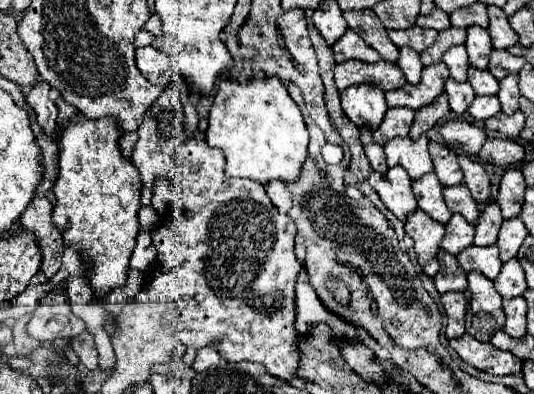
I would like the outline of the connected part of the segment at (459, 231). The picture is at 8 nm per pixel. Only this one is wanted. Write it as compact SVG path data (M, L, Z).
M453 214L451 220L445 224L447 234L441 242L441 248L449 254L459 254L461 250L465 250L467 246L473 244L473 236L475 236L475 226L465 222L465 218L461 214Z

